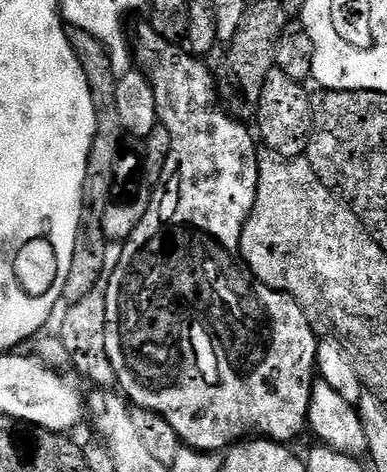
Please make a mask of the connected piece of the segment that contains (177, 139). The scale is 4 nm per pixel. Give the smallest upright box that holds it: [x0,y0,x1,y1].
[106,24,319,452]

